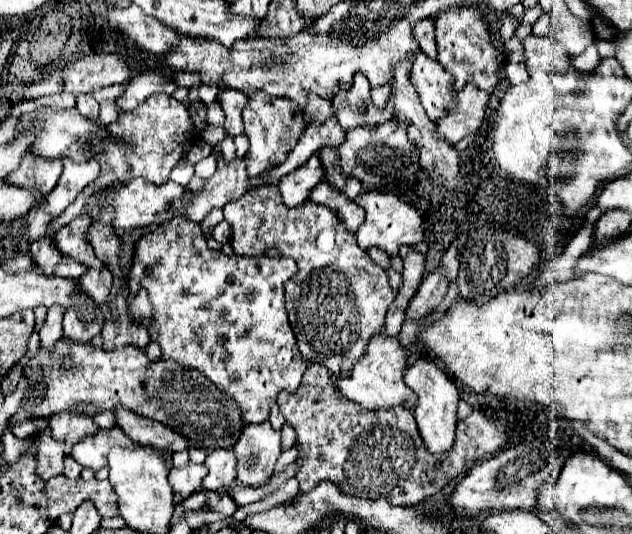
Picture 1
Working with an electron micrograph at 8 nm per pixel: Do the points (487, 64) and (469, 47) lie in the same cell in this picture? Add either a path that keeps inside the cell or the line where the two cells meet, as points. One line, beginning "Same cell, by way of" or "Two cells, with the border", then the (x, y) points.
Same cell, by way of (481, 62)

